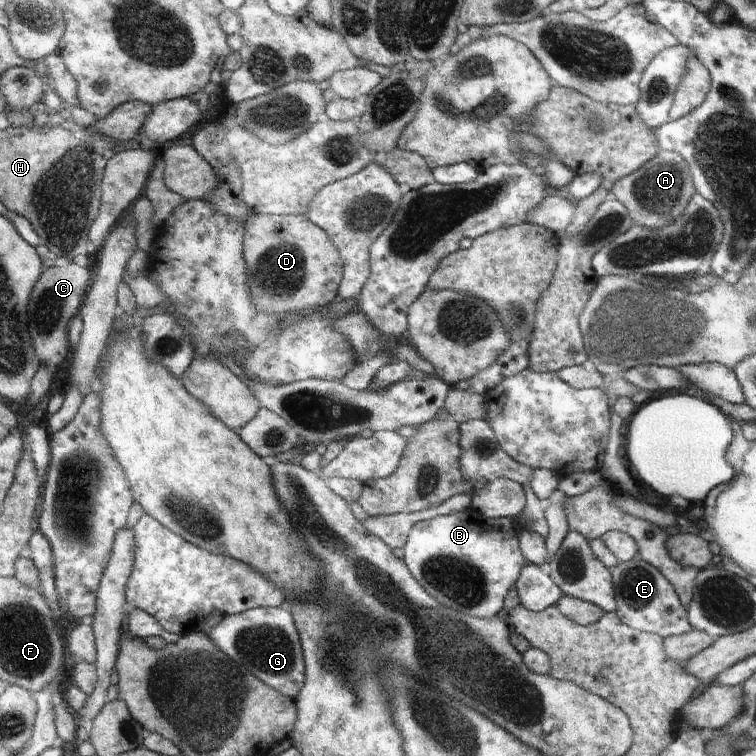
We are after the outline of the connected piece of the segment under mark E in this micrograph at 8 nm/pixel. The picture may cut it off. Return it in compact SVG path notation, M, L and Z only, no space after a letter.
M638 558L628 562L618 562L611 571L613 586L616 588L615 613L634 630L658 634L664 639L693 629L688 620L687 610L680 602L676 590L658 568Z

